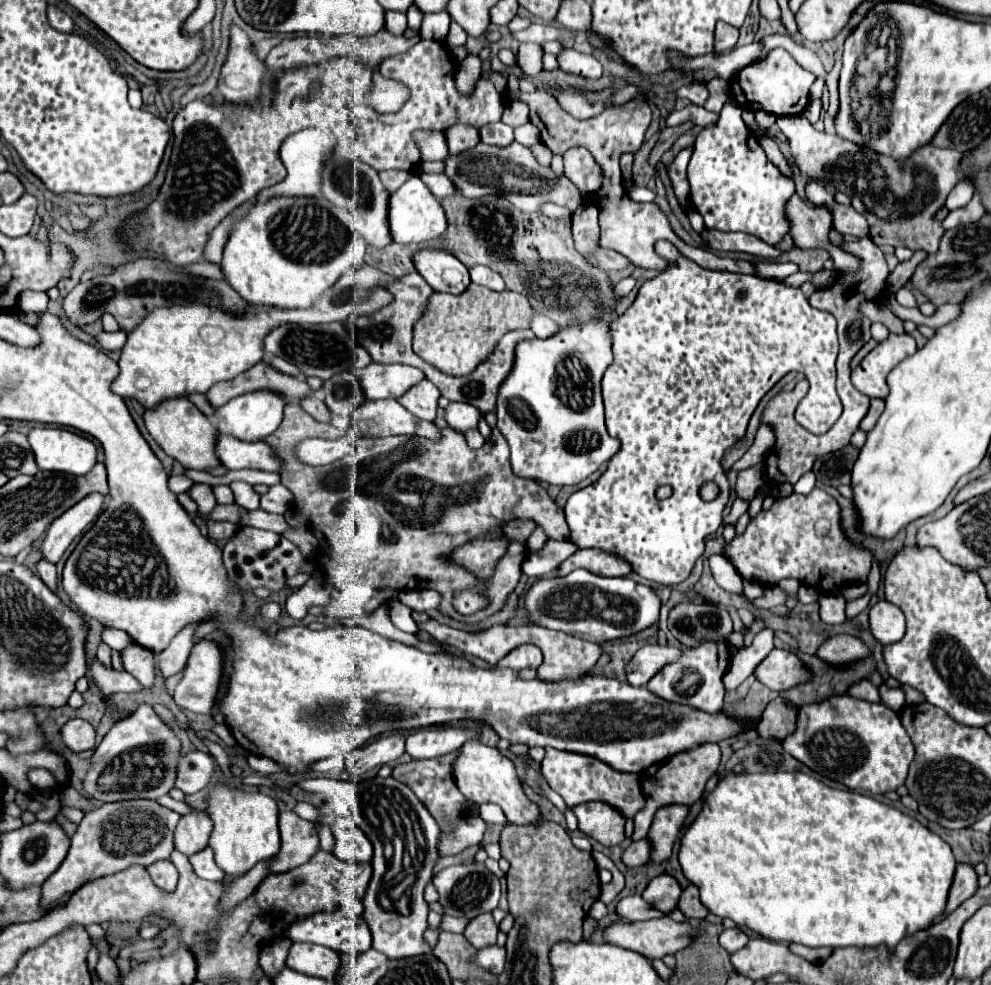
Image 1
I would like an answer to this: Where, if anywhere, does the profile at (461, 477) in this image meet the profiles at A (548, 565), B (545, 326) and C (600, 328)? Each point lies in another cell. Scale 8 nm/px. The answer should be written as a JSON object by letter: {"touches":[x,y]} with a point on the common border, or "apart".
{"A":{"touches":[559,539]},"B":"apart","C":{"touches":[509,458]}}

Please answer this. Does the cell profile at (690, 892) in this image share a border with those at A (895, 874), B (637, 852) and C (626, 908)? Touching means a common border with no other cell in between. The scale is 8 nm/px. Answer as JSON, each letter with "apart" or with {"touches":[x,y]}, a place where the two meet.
{"A":{"touches":[699,896]},"B":"apart","C":"apart"}

